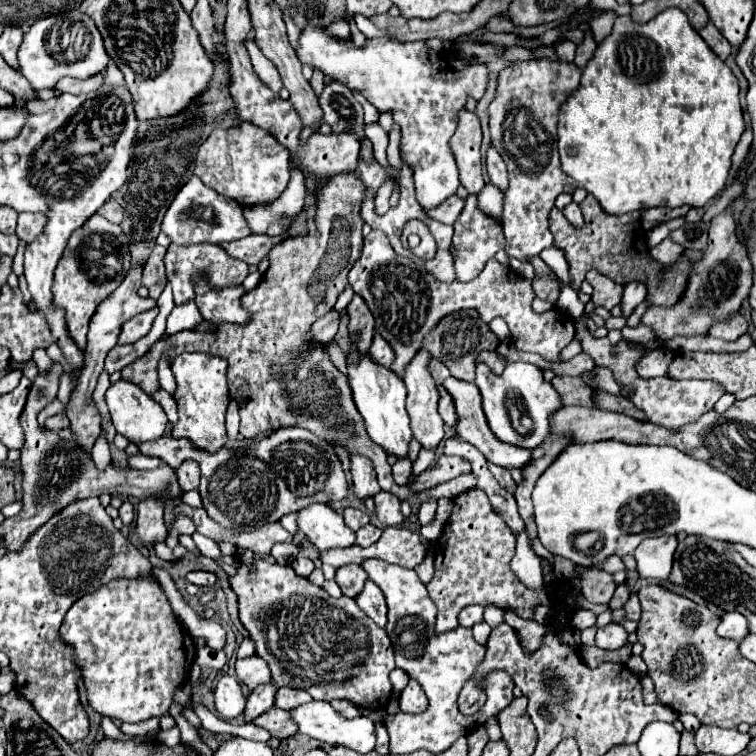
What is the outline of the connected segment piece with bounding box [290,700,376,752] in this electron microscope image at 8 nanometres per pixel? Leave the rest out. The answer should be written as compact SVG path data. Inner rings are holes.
M312 700L306 706L296 706L294 710L290 710L290 718L294 718L298 732L316 738L322 744L344 744L346 748L352 748L356 752L370 752L374 750L374 722L368 716L358 716L352 720L346 720L342 716L336 714L336 710L328 704L328 702L318 702Z

